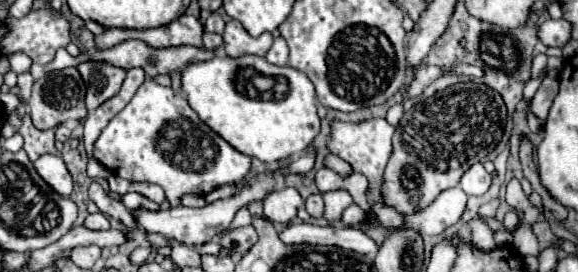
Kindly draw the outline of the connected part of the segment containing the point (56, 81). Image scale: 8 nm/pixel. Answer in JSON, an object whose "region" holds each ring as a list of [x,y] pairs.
{"region":[[[67,67],[67,69],[61,69],[61,71],[51,71],[47,77],[37,79],[33,83],[33,93],[31,93],[31,99],[29,99],[29,109],[31,109],[31,119],[33,119],[35,127],[41,129],[41,131],[45,131],[49,127],[55,127],[55,125],[61,125],[67,119],[85,119],[87,117],[87,109],[85,109],[85,83],[83,83],[77,67]]]}

